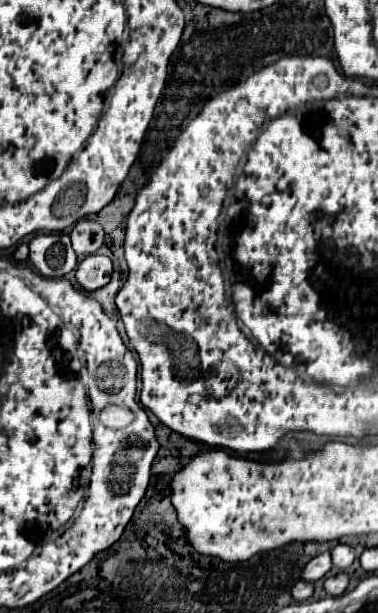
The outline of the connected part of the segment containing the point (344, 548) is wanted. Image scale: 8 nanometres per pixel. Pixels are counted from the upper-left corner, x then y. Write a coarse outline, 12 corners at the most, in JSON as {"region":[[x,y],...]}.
{"region":[[336,545],[332,551],[332,565],[340,571],[354,561],[350,545]]}

